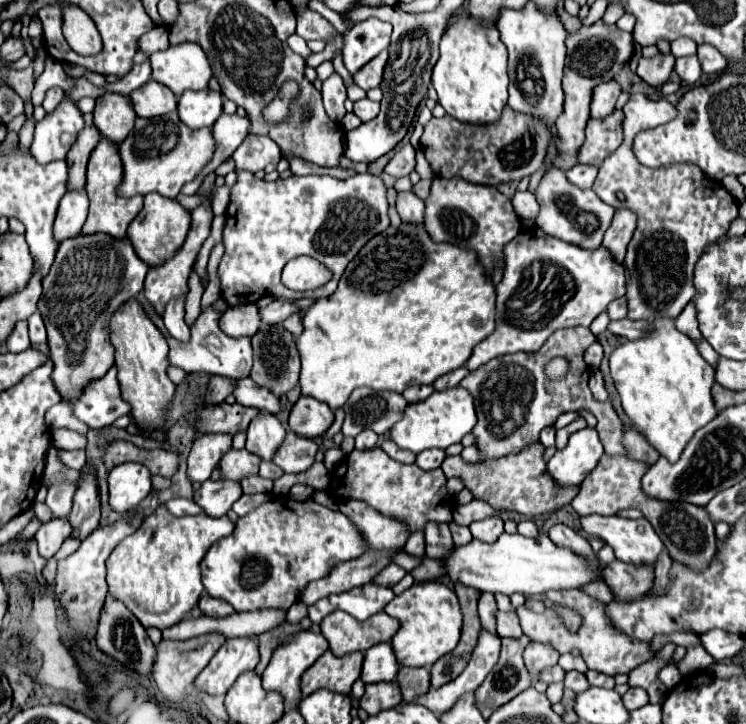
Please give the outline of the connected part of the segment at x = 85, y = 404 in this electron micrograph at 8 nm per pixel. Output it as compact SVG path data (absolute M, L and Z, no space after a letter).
M110 368L104 378L90 382L80 400L72 404L72 410L90 428L110 426L116 418L130 414L130 404L120 396L116 368Z

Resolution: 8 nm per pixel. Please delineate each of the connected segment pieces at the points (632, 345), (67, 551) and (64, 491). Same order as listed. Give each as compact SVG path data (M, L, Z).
M654 320L652 332L648 332L644 340L624 342L614 348L614 352L610 354L610 372L632 428L642 432L646 440L672 462L680 458L684 446L694 436L694 432L706 426L718 414L710 394L710 388L714 384L714 368L700 356L694 342L686 334L676 330L674 320Z
M69 537L63 542L60 550L56 553L55 559L57 561L68 557L70 554L73 554L80 546L80 541L74 538Z
M60 482L60 484L52 484L48 488L46 504L50 506L50 510L54 512L56 518L68 516L70 508L72 508L74 492L76 492L76 484L72 484L72 482Z

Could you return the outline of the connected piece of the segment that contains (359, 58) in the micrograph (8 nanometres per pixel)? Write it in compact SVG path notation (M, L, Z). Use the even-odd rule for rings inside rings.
M368 18L356 24L350 24L342 34L344 38L344 64L356 74L366 62L370 62L376 54L388 48L392 34L392 24L382 22L378 18Z

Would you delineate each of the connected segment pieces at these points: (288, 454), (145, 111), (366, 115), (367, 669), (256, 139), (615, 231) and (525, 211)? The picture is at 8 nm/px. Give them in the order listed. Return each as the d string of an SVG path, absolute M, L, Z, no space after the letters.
M288 432L284 444L280 444L272 462L278 464L284 472L304 472L312 466L316 450L318 446L314 440Z
M150 80L144 86L140 86L138 90L134 90L130 94L130 102L140 118L164 116L168 112L174 112L176 104L178 104L178 100L170 92L170 88L166 88L160 82L154 82L154 80Z
M364 98L364 100L360 100L360 102L354 102L354 114L356 114L362 122L372 120L372 118L378 114L378 110L380 110L380 104L378 104L378 102L372 102L372 100L368 100L368 98Z
M376 644L370 650L364 652L364 662L362 662L362 672L360 680L364 684L374 684L374 682L392 682L398 672L398 662L394 658L394 652L390 644Z
M248 136L232 154L232 158L236 162L236 170L258 172L268 164L278 164L282 152L278 144L266 136Z
M620 208L616 210L614 214L614 220L608 228L608 232L604 234L604 246L612 252L612 256L622 262L624 260L624 254L626 254L626 246L632 238L636 230L636 214L628 208Z
M516 191L512 198L512 205L519 218L524 220L535 219L540 210L534 194L529 191Z

